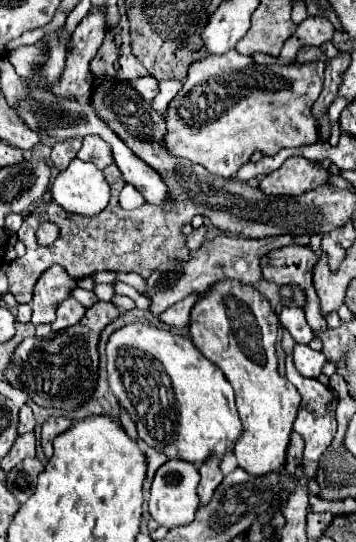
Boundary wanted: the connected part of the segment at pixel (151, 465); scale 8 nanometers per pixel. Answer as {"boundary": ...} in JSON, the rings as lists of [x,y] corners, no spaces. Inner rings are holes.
{"boundary":[[[138,440],[138,446],[140,446],[142,454],[146,456],[146,482],[144,482],[144,486],[150,486],[150,482],[152,482],[152,478],[154,478],[156,470],[158,470],[158,468],[168,460],[168,458],[166,458],[166,456],[162,456],[160,452],[156,452],[156,450],[148,448],[142,440]]]}

